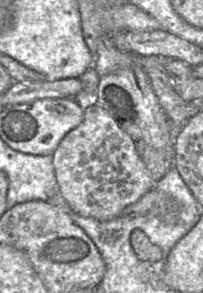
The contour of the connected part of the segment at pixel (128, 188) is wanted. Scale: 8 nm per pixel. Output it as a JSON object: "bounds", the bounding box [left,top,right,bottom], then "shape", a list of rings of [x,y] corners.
{"bounds":[53,104,155,221],"shape":[[[94,104],[85,106],[83,111],[81,124],[64,136],[53,153],[55,175],[61,193],[73,211],[83,217],[107,221],[119,217],[126,206],[151,190],[155,181],[138,154],[136,143],[105,109]]]}

